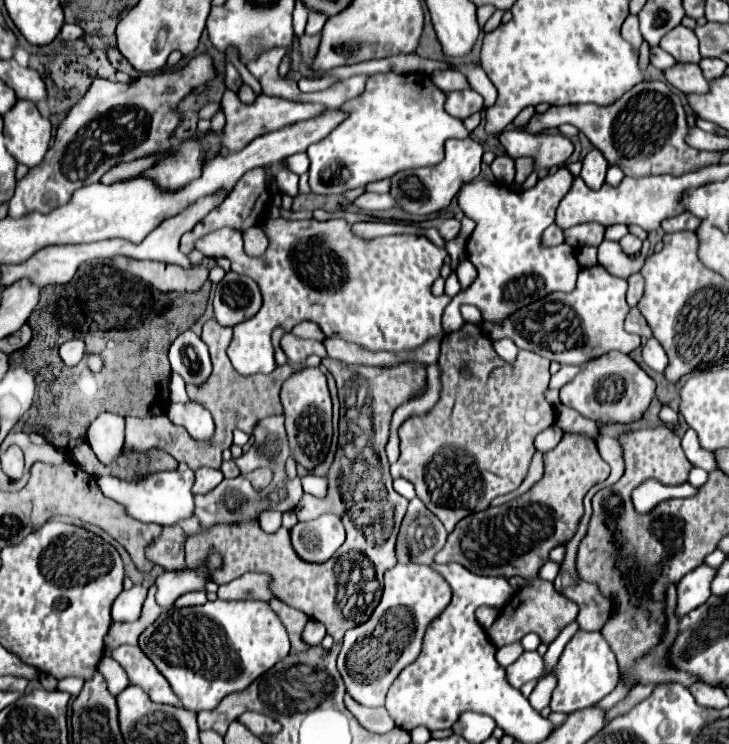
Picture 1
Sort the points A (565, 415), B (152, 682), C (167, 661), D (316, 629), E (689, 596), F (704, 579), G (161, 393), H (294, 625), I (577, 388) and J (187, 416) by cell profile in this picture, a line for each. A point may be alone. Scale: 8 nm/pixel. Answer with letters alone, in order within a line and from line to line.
A
B
C
D
E F
G
H
I
J

